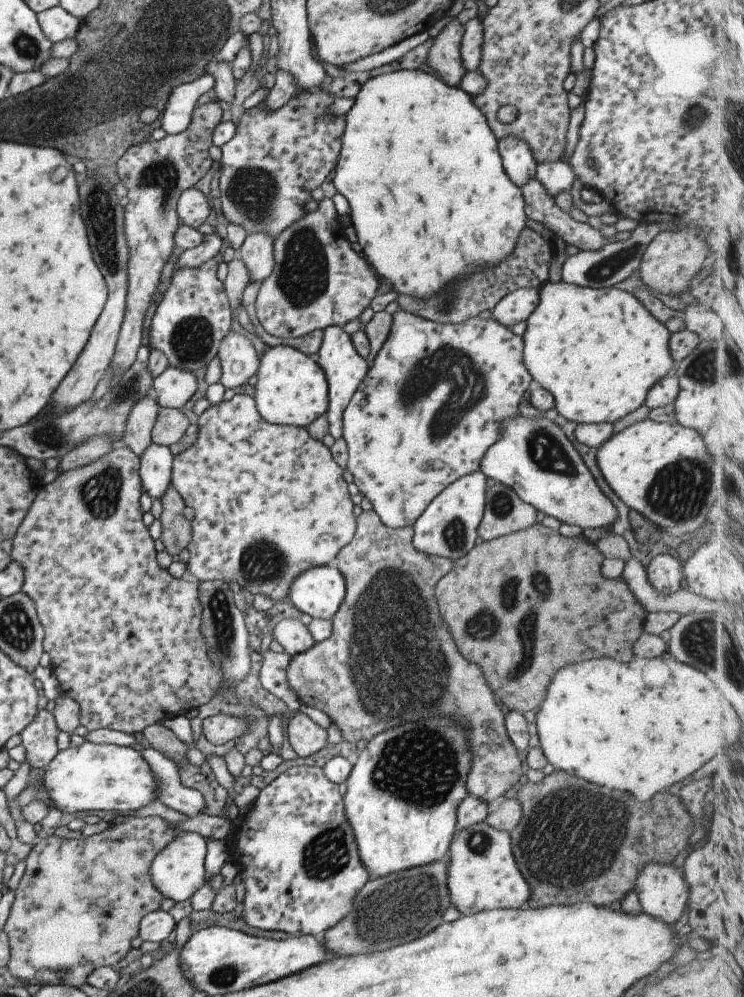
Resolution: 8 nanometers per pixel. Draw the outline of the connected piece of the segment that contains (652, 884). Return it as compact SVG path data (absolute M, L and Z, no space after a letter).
M654 861L646 863L635 880L636 894L642 910L673 926L686 910L689 886L682 869Z

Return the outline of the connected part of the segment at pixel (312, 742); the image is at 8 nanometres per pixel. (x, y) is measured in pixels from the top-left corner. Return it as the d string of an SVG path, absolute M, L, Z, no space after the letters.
M300 711L289 721L286 736L294 752L300 757L313 755L327 745L326 729L316 725Z

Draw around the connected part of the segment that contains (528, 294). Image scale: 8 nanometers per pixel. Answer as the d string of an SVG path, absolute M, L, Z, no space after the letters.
M539 288L515 290L496 303L491 317L505 327L512 327L524 322L533 313L538 301Z

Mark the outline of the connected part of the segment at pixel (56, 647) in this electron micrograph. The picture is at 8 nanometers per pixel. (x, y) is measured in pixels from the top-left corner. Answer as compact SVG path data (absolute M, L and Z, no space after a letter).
M123 443L89 465L64 471L51 484L43 485L38 494L35 494L27 517L24 518L13 538L13 550L10 556L12 560L18 561L23 566L25 579L21 590L32 599L32 602L35 602L38 618L45 630L43 649L51 656L50 669L59 682L61 694L77 702L80 707L80 725L86 726L89 731L112 728L136 735L137 732L143 732L147 726L154 725L158 721L162 722L179 714L184 715L192 708L210 702L219 690L221 669L211 663L207 655L207 642L200 632L203 608L199 599L198 581L191 577L175 578L168 569L158 565L154 539L150 537L148 528L142 521L140 496L144 490L139 468L139 456Z

